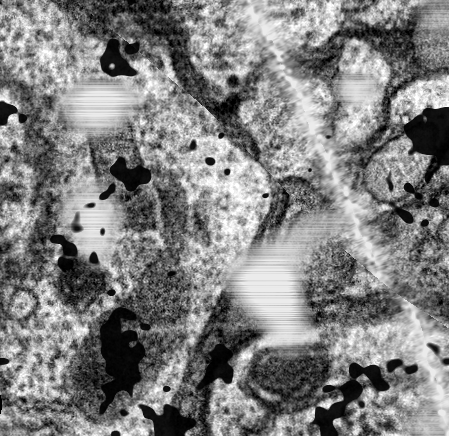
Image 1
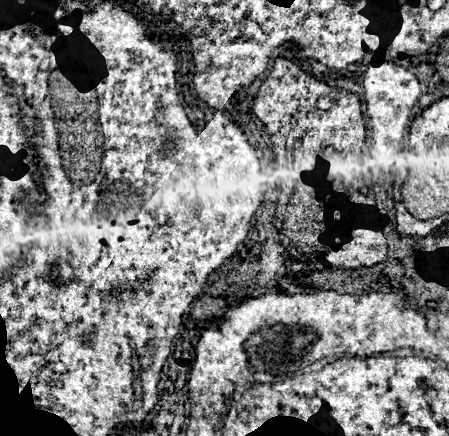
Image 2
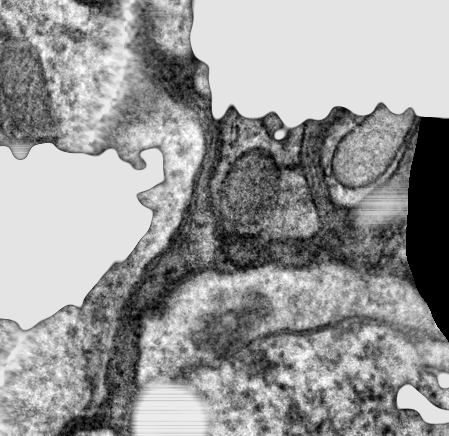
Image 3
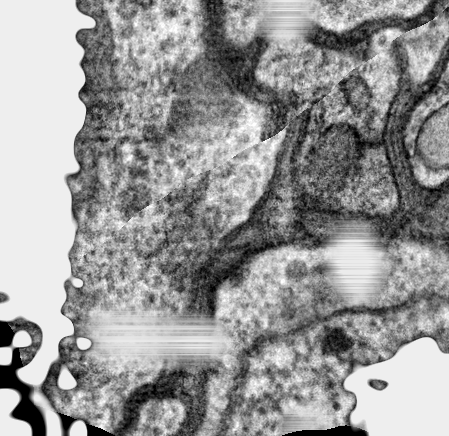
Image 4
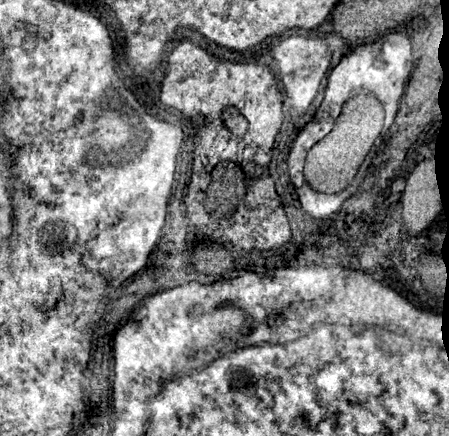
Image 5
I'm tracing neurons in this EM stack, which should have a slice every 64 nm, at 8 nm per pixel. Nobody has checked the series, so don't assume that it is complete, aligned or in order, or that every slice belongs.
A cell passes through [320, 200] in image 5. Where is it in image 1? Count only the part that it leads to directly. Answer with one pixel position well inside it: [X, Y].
[371, 211]

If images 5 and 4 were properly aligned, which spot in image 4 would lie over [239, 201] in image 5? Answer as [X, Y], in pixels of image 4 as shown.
[350, 164]

